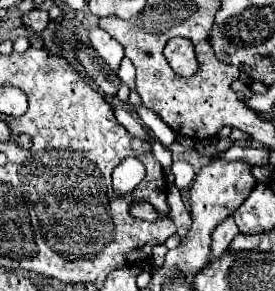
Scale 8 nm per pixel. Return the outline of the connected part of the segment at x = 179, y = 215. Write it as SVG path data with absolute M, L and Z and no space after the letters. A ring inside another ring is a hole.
M173 185L169 187L169 193L167 193L167 201L169 201L169 207L171 207L171 213L169 217L175 221L177 225L177 235L179 237L185 237L187 231L189 231L189 225L191 225L191 215L187 211L187 207L183 205L181 201L181 191L177 191Z

